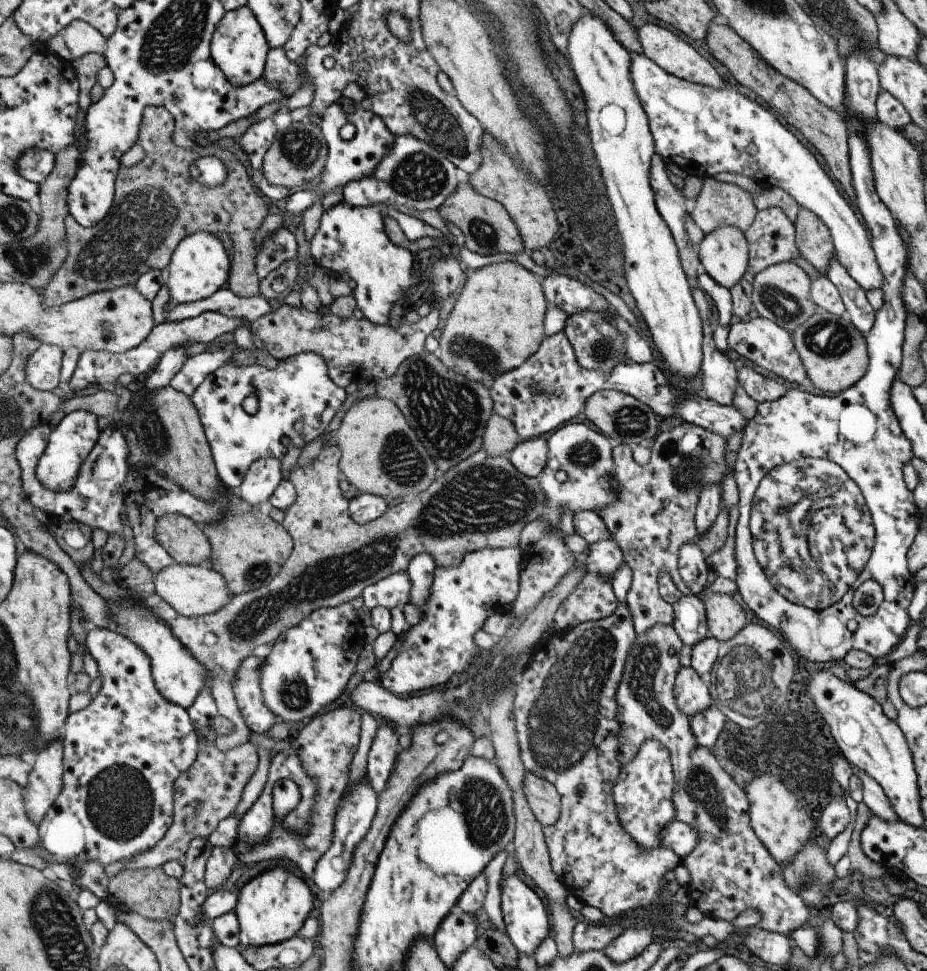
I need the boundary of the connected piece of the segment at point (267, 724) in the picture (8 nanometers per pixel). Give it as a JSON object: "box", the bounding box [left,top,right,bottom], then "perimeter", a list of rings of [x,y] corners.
{"box":[233,655,278,734],"perimeter":[[[254,655],[246,657],[237,668],[233,680],[233,693],[242,718],[251,732],[258,734],[266,733],[278,722],[262,696],[260,669],[264,659]]]}

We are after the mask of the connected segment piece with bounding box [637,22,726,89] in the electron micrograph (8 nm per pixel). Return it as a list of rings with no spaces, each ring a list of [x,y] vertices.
[[[650,22],[637,29],[637,33],[642,43],[643,54],[652,59],[666,72],[690,82],[708,85],[717,89],[726,86],[726,82],[720,77],[714,66],[704,59],[690,44],[684,42],[680,36],[676,36],[668,28],[662,28],[662,26]]]

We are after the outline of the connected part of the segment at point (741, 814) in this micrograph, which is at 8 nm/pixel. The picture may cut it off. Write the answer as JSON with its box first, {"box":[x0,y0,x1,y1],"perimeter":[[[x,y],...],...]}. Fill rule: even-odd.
{"box":[616,623,810,934],"perimeter":[[[655,623],[648,631],[637,632],[635,641],[629,648],[622,668],[622,678],[616,691],[617,713],[619,724],[619,751],[617,759],[622,765],[628,764],[638,754],[644,741],[654,738],[661,742],[670,753],[673,766],[674,786],[673,803],[675,818],[689,824],[698,833],[698,844],[681,863],[689,870],[690,882],[686,886],[691,906],[699,908],[706,916],[722,919],[731,923],[742,911],[754,909],[760,911],[762,918],[758,926],[780,933],[792,934],[796,929],[808,923],[810,908],[786,886],[783,868],[768,852],[762,841],[756,836],[749,815],[749,800],[743,788],[728,774],[711,749],[697,743],[690,726],[690,718],[680,710],[674,694],[675,678],[681,669],[679,652],[683,642],[673,625]]]}

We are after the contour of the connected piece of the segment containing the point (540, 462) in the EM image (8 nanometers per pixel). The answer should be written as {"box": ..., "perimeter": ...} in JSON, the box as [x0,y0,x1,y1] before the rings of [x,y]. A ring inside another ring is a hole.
{"box":[508,436,548,477],"perimeter":[[[539,436],[530,440],[520,440],[508,453],[511,463],[529,477],[539,477],[548,460],[547,439]]]}

